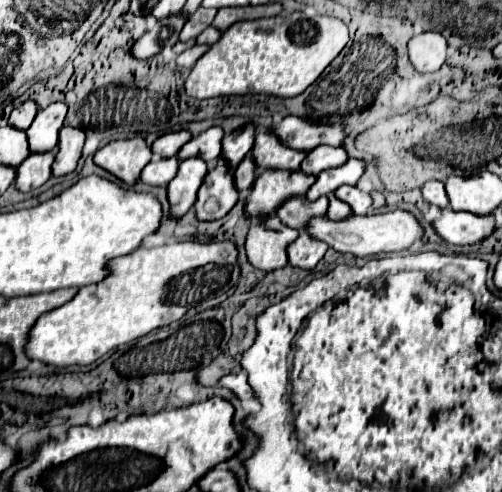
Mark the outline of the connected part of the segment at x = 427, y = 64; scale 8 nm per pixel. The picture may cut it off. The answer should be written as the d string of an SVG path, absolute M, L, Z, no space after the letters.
M424 32L408 42L408 54L418 72L438 72L448 58L448 42L440 32Z

